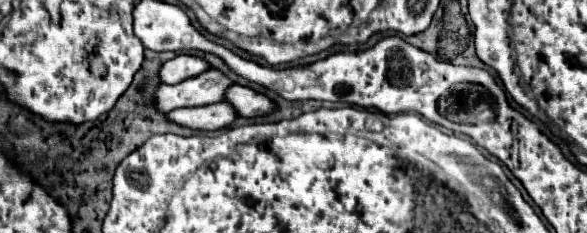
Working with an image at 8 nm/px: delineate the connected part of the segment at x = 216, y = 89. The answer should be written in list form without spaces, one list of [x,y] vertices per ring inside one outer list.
[[[208,69],[196,77],[190,77],[178,85],[158,85],[154,91],[154,107],[158,111],[168,113],[178,107],[198,107],[198,105],[210,105],[222,101],[222,95],[226,87],[230,85],[228,77],[224,77],[220,71]]]

